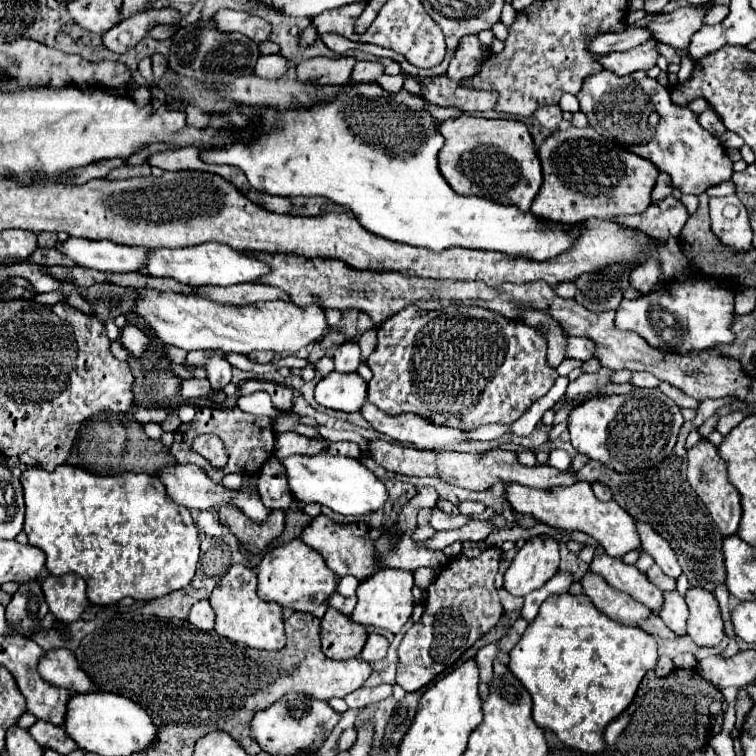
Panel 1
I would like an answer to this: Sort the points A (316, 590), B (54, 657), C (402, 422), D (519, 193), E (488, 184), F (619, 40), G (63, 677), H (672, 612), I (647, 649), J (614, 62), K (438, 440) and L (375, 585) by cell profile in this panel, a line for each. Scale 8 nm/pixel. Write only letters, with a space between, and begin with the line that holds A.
A
B G
C K
D E
F
H
I
J
L

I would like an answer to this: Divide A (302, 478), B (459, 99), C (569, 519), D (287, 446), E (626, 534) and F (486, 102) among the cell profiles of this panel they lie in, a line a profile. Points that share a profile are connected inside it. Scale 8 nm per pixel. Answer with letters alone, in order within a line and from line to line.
A
B F
C E
D

